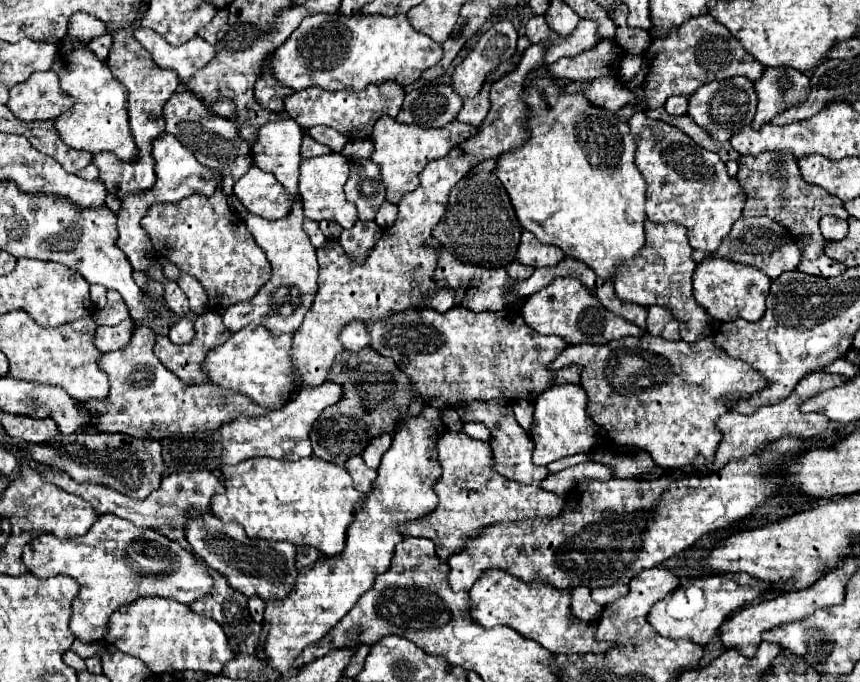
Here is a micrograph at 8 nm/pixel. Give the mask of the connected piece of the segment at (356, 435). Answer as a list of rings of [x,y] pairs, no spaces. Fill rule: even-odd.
[[[364,347],[360,353],[342,351],[330,373],[326,377],[330,383],[338,383],[342,387],[342,399],[336,405],[330,405],[318,415],[314,427],[310,431],[310,443],[314,447],[314,457],[320,457],[328,463],[344,467],[346,459],[352,455],[360,455],[364,447],[376,437],[376,431],[392,433],[396,429],[396,421],[402,413],[408,411],[414,401],[408,377],[392,363],[392,359],[384,359],[376,355],[370,347]],[[348,363],[368,363],[360,369],[348,369]]]

